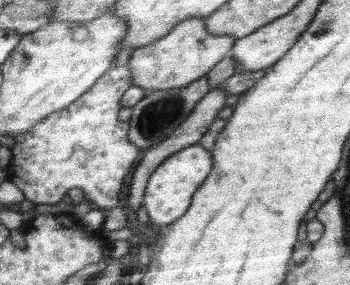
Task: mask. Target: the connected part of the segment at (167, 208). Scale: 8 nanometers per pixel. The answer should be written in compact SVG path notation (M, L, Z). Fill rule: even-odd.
M193 144L176 154L167 158L160 166L157 166L155 173L149 178L147 190L144 193L144 201L149 219L156 227L165 227L176 222L188 211L193 193L207 179L207 175L213 169L213 157L211 151L201 144Z

